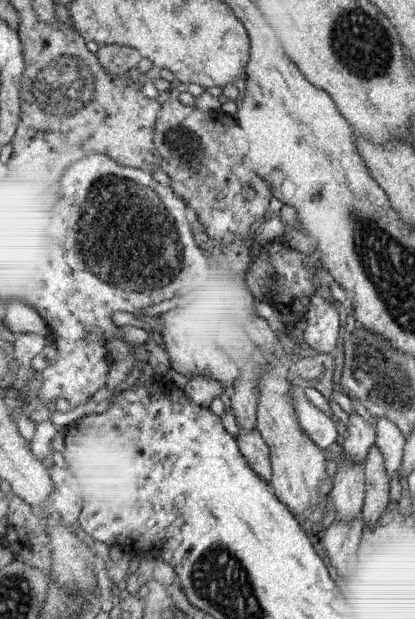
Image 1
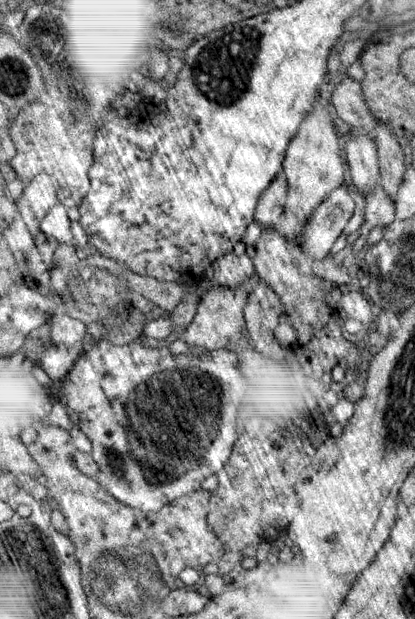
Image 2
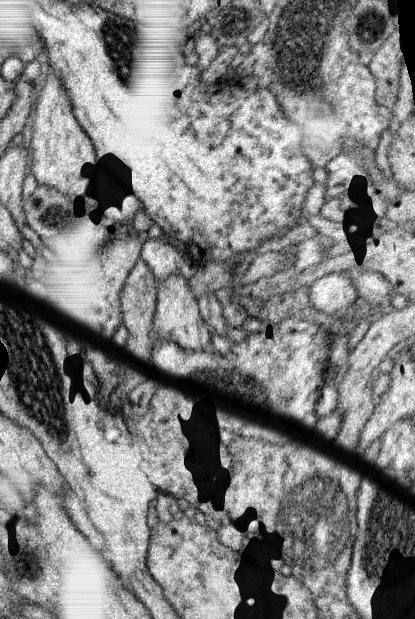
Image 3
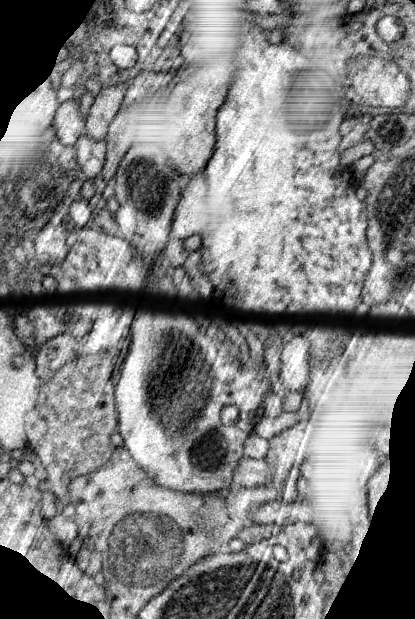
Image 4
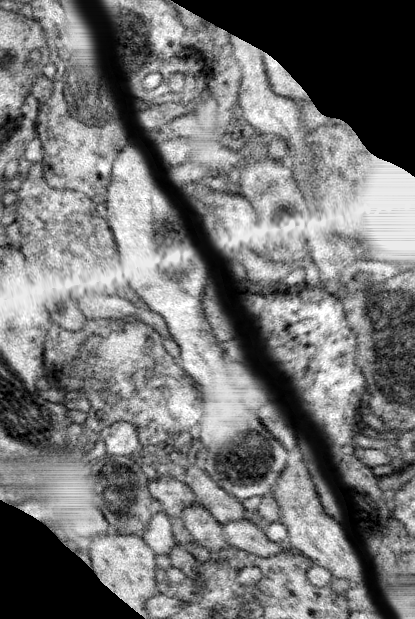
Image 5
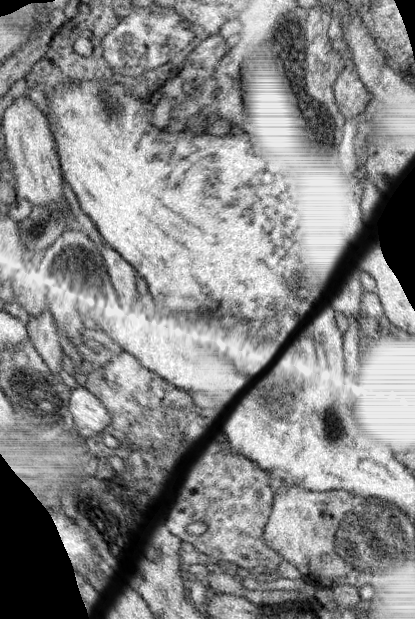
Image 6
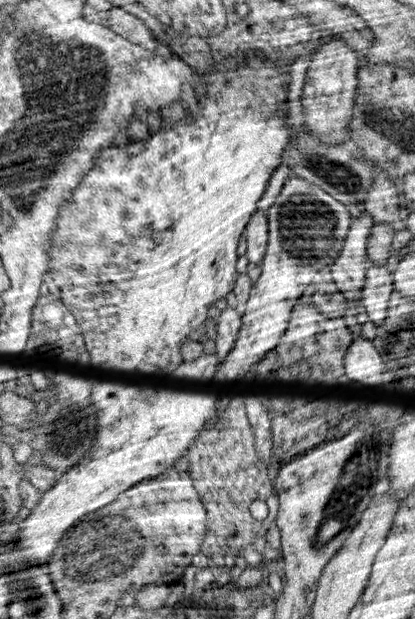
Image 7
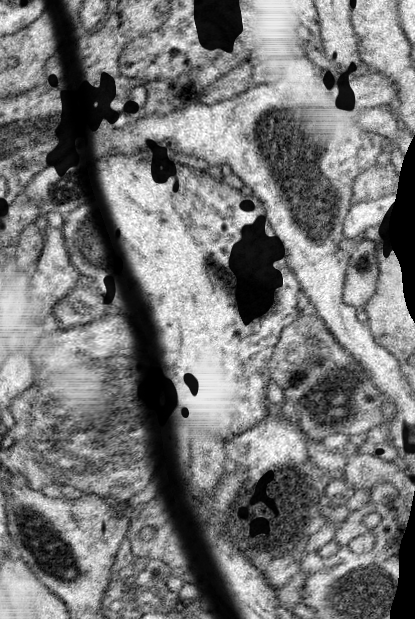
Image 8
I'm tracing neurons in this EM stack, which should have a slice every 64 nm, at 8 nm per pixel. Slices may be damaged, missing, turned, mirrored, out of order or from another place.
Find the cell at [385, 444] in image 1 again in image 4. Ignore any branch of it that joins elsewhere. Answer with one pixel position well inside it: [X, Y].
[69, 125]

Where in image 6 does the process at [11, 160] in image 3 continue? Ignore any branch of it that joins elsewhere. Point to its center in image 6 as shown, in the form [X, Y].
[70, 322]

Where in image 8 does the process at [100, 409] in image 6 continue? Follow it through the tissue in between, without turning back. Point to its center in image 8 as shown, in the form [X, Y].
[17, 374]

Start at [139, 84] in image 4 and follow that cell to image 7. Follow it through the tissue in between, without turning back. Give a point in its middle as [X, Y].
[382, 202]

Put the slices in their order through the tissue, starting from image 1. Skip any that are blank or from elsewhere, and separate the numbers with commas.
1, 2, 3, 4, 5, 6, 7, 8

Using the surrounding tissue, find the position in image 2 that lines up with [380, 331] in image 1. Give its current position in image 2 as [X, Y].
[410, 299]

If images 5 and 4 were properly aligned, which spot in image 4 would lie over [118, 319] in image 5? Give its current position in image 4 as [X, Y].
[97, 328]

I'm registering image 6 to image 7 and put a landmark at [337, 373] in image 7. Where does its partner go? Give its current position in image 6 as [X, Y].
[114, 423]

